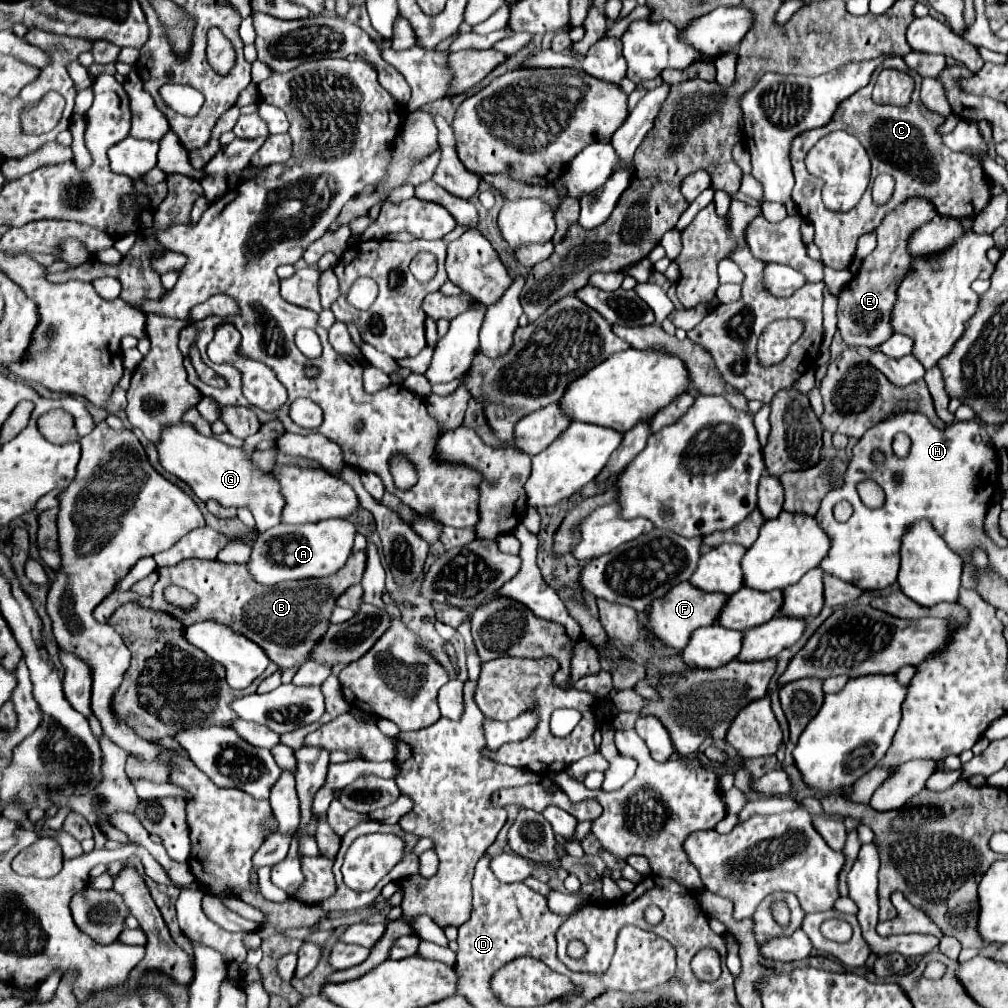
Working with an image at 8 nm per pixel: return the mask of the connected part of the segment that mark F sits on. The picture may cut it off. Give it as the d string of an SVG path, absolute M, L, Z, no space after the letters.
M684 581L682 585L676 585L670 593L666 593L666 597L652 601L652 605L648 607L648 631L652 631L658 639L666 641L666 645L674 649L684 649L698 627L706 627L718 621L718 615L726 601L728 595L724 593L708 593L694 587L690 581Z

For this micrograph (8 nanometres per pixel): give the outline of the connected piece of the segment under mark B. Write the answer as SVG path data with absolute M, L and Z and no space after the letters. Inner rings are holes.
M358 551L350 555L350 559L342 569L338 569L334 575L328 575L324 579L298 579L298 581L282 581L276 585L260 585L252 579L246 565L186 559L174 567L160 567L160 579L154 585L154 593L150 599L138 597L136 593L110 593L94 609L94 617L96 621L106 623L114 613L114 609L118 609L118 605L126 601L138 601L144 607L172 613L178 621L184 623L184 627L190 627L192 623L206 621L206 619L222 621L224 625L230 625L240 633L246 633L246 637L250 637L252 641L258 641L258 645L266 649L266 655L278 667L282 669L300 667L310 657L312 649L326 635L336 599L348 587L360 583L364 565L366 565L366 555L364 551ZM170 585L178 585L182 589L188 589L192 595L196 595L198 601L192 605L192 609L176 607L164 599L164 589Z

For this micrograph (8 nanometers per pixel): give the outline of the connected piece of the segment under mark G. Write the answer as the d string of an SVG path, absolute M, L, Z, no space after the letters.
M174 423L162 431L156 443L162 467L186 481L200 501L218 501L222 507L246 507L256 519L256 529L264 533L282 523L284 497L272 471L262 471L244 449L228 447L218 439L200 435L190 423Z

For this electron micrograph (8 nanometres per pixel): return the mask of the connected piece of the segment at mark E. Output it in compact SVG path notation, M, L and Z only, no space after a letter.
M912 197L888 213L878 227L878 247L874 253L862 259L862 269L846 283L838 295L838 331L848 347L878 347L892 337L892 307L896 303L896 289L900 281L912 269L912 255L908 251L908 239L916 229L930 223L936 209L922 197Z

